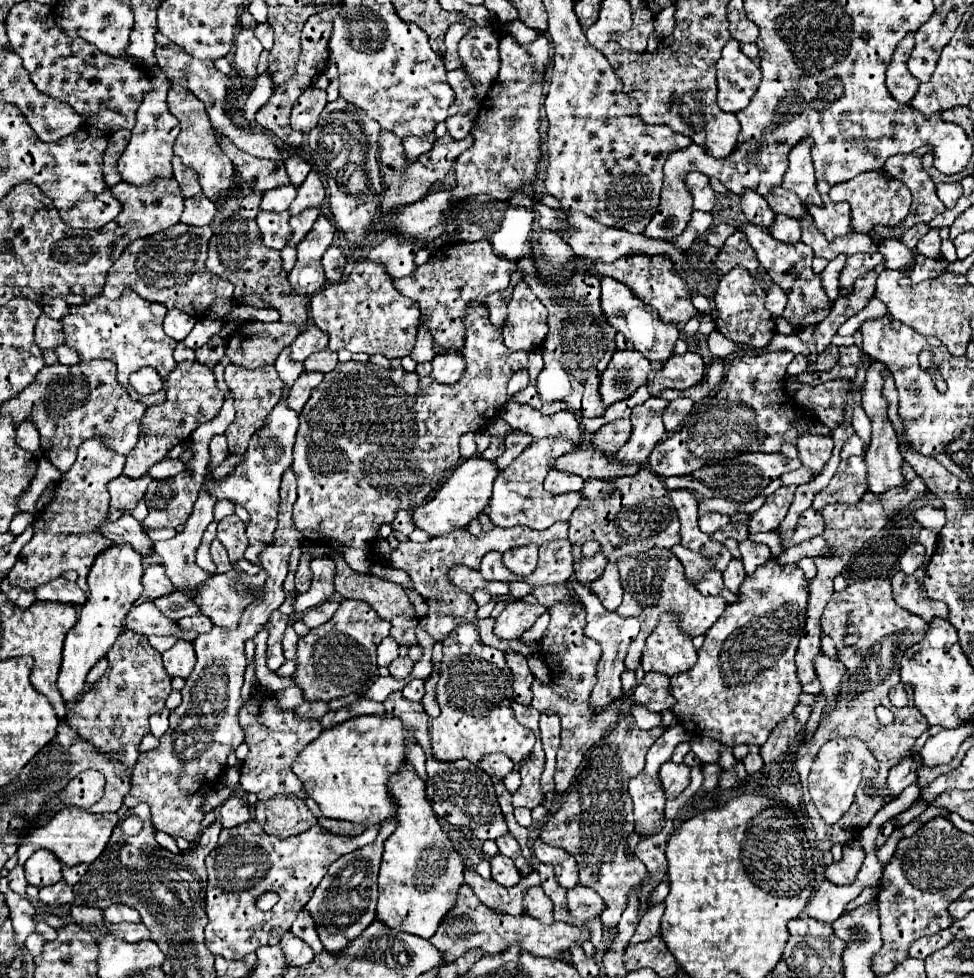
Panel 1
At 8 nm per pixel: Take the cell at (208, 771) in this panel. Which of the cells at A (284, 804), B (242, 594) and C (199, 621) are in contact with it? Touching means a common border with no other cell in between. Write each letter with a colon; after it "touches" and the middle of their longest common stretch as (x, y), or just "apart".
A: apart
B: touches (240, 620)
C: touches (206, 632)

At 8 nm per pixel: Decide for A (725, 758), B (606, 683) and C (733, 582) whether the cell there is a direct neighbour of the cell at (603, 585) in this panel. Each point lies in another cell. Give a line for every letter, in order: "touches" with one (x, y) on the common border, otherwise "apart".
A: apart
B: touches (601, 603)
C: apart

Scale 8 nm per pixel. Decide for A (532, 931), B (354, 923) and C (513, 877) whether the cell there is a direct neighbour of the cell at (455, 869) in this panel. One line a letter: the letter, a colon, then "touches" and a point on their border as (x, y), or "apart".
A: touches (447, 913)
B: touches (379, 867)
C: apart

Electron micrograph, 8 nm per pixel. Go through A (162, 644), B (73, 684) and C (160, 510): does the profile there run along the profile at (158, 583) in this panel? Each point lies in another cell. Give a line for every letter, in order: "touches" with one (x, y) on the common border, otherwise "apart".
A: apart
B: touches (141, 581)
C: apart

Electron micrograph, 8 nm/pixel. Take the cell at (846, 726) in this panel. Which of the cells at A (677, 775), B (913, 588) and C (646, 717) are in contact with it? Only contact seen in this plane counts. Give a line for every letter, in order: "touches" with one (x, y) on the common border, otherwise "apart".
A: apart
B: touches (903, 607)
C: apart

